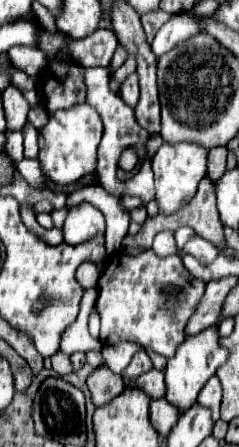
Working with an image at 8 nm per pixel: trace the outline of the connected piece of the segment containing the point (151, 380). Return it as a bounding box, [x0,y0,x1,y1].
[126,371,164,399]

